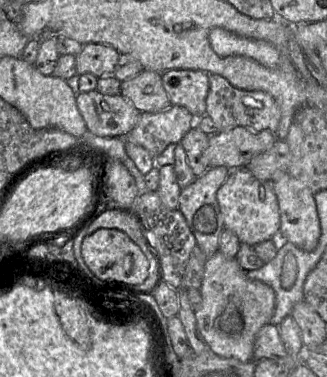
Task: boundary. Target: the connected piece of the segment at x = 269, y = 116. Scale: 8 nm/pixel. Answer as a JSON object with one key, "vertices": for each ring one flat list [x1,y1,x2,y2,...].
{"vertices":[[209,74,206,115,211,117,219,132,227,131,237,126,253,128,256,131,270,130,275,132,281,118,280,108,270,94,264,91,238,89,218,74]]}

